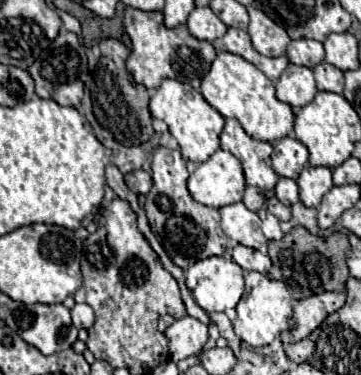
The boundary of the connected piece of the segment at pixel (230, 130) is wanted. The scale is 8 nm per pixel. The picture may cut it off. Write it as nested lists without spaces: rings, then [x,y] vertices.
[[[227,119],[221,133],[221,149],[231,151],[243,165],[247,185],[255,185],[263,191],[269,191],[277,183],[277,173],[269,165],[273,147],[265,141],[249,137],[239,121]]]

